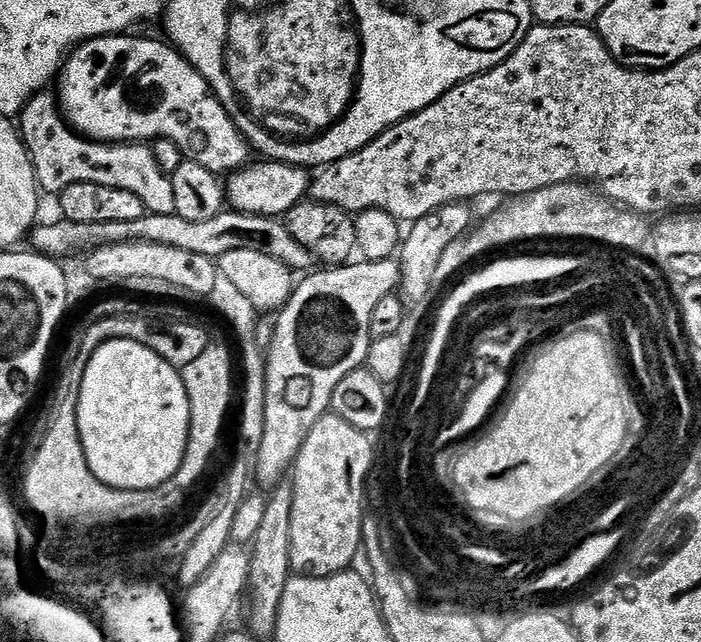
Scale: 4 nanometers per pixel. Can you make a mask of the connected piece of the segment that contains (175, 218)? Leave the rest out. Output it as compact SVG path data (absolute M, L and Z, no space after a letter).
M225 210L214 218L206 218L206 222L189 222L176 212L174 214L149 212L142 218L134 218L134 222L79 224L63 218L57 221L57 224L37 223L30 233L31 247L41 256L61 258L60 256L68 256L71 252L87 254L93 248L101 248L103 244L141 240L154 242L158 246L174 246L178 250L190 250L193 254L206 254L213 258L230 254L230 250L258 250L258 254L266 254L266 258L278 258L278 262L282 262L296 274L307 273L313 267L311 264L314 264L310 250L306 250L306 246L295 241L294 234L286 230L283 219L275 216L255 216Z

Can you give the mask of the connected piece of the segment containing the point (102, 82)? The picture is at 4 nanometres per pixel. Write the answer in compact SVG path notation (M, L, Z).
M132 35L99 36L76 45L68 53L58 73L58 103L64 119L79 135L99 140L102 144L169 140L182 150L185 160L198 162L198 166L206 166L214 173L241 171L249 163L250 145L226 114L222 102L218 102L206 78L202 78L195 66L181 56L171 43L163 39L143 40Z

